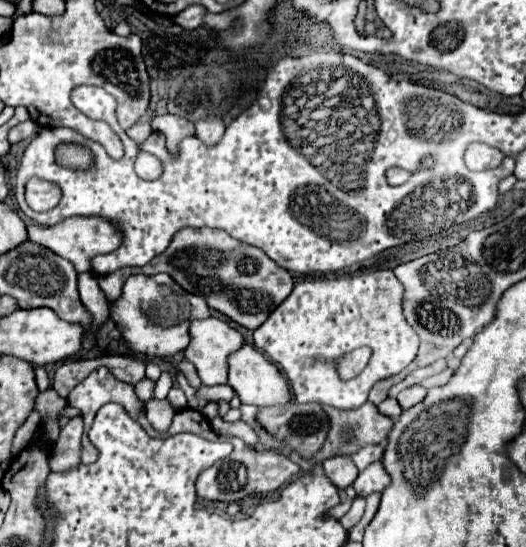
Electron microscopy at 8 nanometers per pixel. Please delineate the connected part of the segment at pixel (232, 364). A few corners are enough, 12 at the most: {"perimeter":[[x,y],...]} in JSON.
{"perimeter":[[251,344],[229,356],[241,404],[291,402],[289,382]]}

